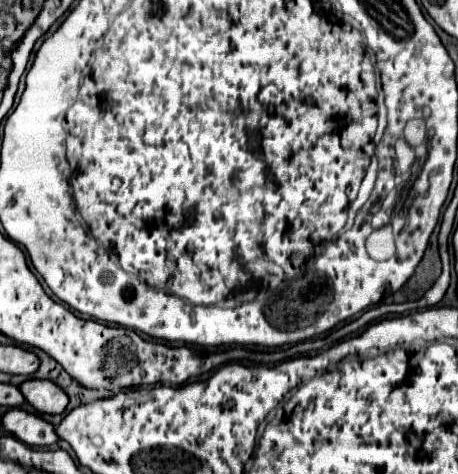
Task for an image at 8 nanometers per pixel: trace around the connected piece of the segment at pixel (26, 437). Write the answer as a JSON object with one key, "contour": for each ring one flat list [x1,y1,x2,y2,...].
{"contour":[[10,409,2,417,2,427,10,435,14,435,16,439,20,439,32,447,48,447,60,439,56,435,56,429,52,423,48,423,40,415,24,411,24,409]]}

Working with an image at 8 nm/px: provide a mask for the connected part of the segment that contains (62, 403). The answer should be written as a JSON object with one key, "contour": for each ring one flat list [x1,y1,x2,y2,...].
{"contour":[[28,379,20,385,26,401,40,413,62,413,68,405,68,395,48,379]]}

